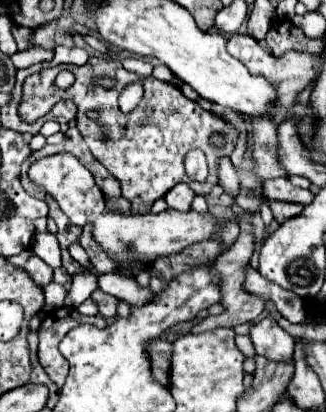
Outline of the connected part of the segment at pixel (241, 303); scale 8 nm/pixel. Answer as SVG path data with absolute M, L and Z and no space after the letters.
M239 233L237 241L231 245L231 249L223 255L219 255L219 259L215 261L215 265L211 267L211 273L215 277L219 277L219 289L221 289L221 305L223 305L223 313L221 315L209 315L205 317L203 321L199 321L197 325L191 327L191 333L205 333L205 331L213 331L213 329L219 329L219 327L237 327L241 323L247 323L247 321L255 321L259 317L259 313L263 311L265 303L263 301L255 301L255 297L251 297L249 293L243 291L243 279L245 279L245 273L243 273L243 265L247 265L247 261L251 261L251 253L253 253L253 235L251 233Z

